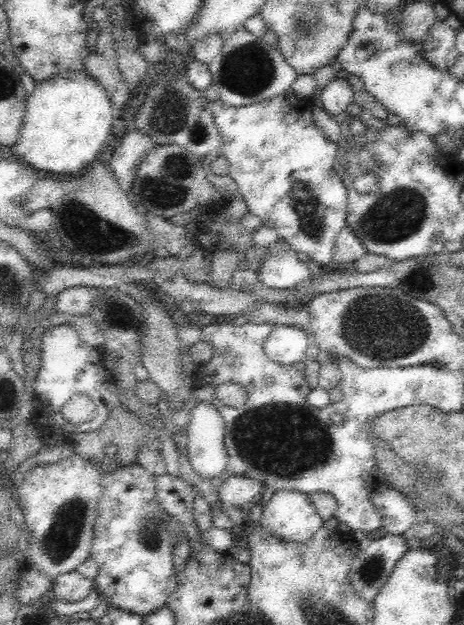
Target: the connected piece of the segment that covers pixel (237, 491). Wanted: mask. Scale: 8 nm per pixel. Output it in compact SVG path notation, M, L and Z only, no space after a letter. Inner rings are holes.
M243 475L229 477L219 487L220 509L222 511L228 507L248 509L254 499L259 499L260 487L262 483L251 477Z

